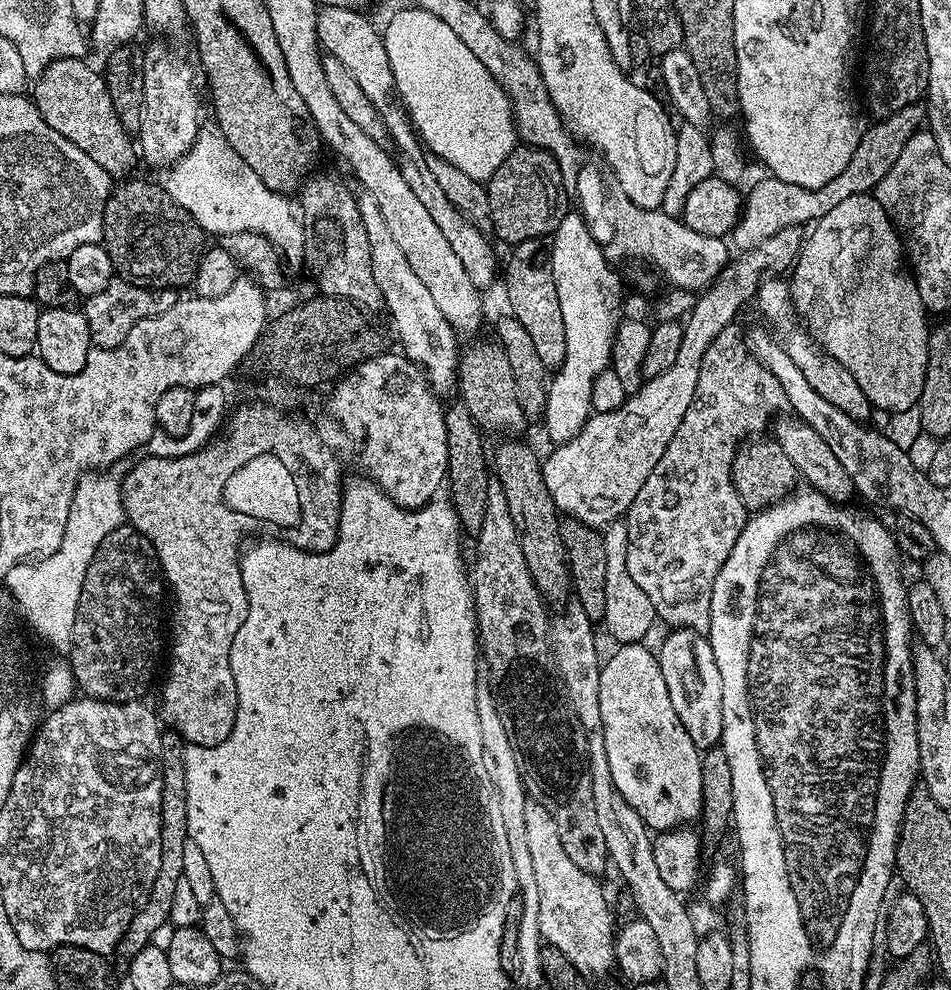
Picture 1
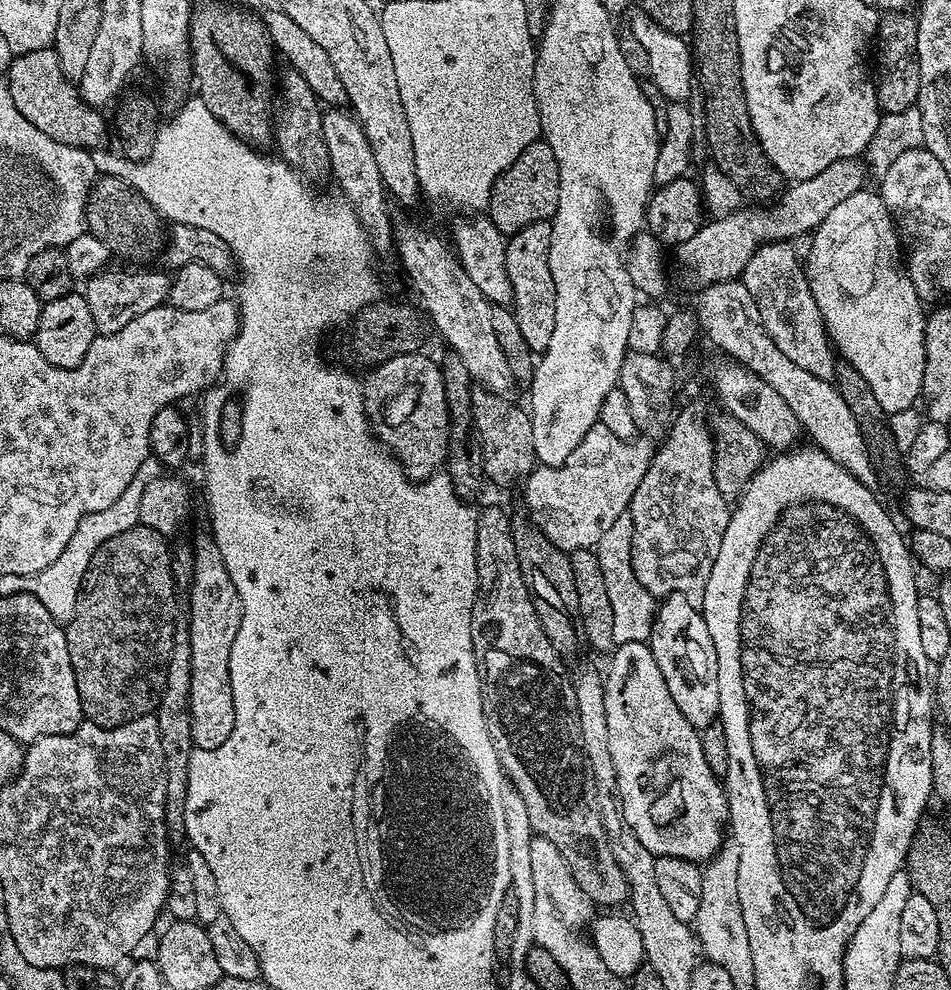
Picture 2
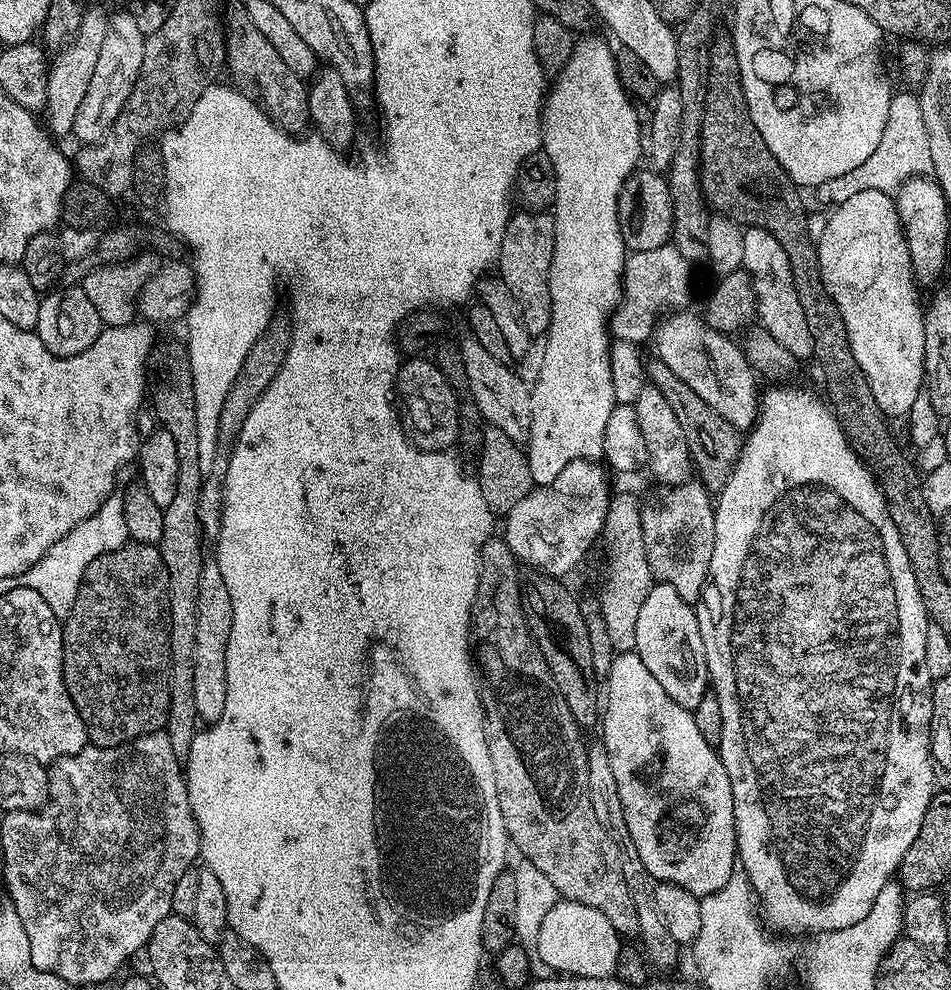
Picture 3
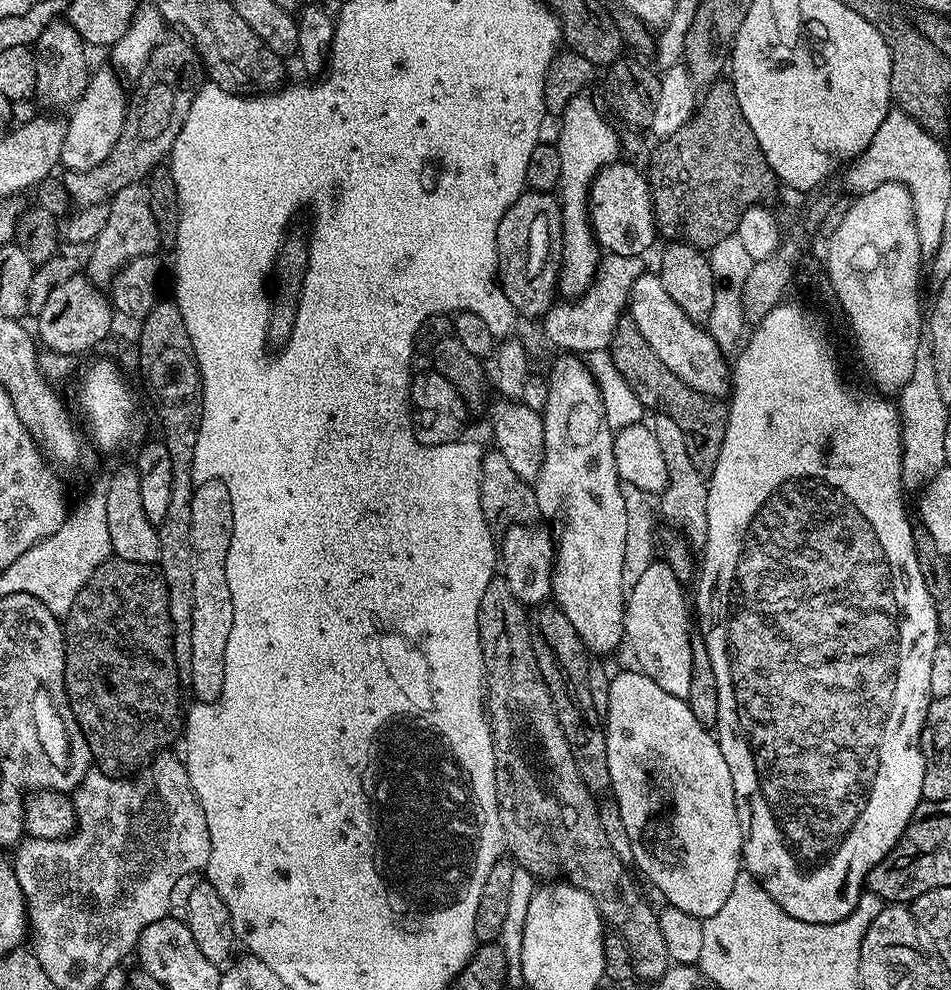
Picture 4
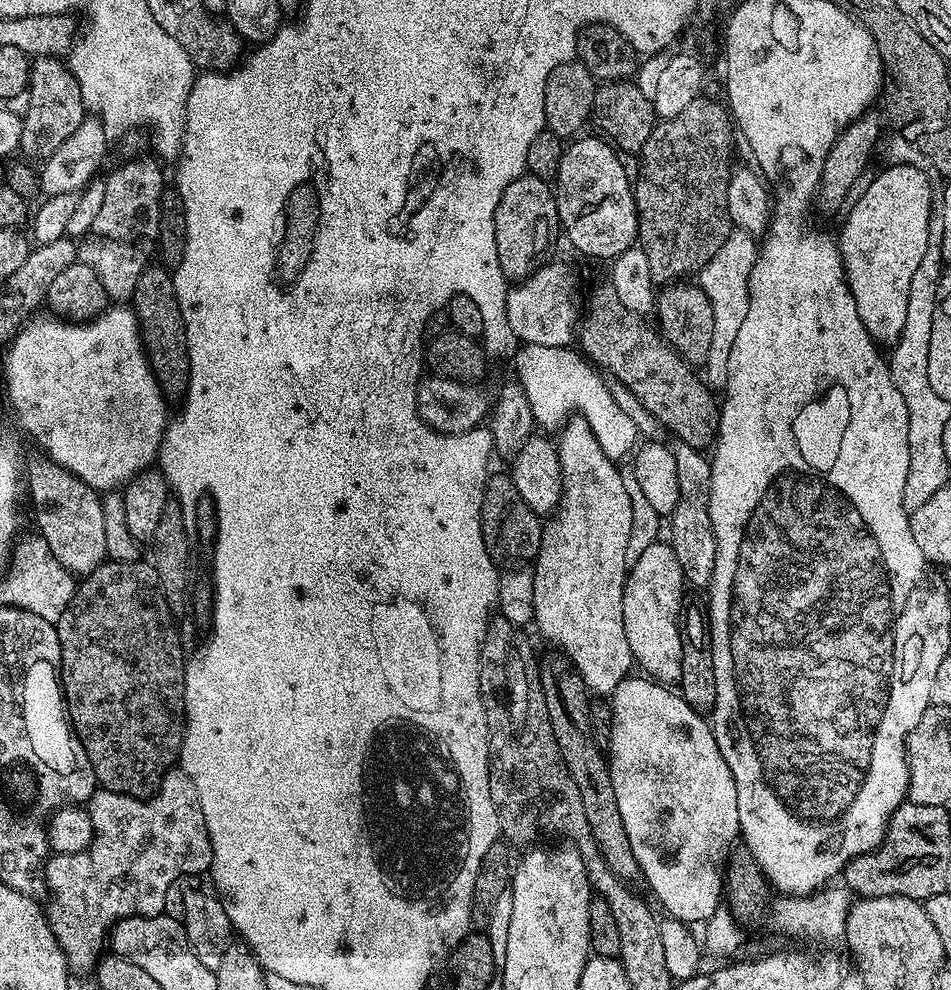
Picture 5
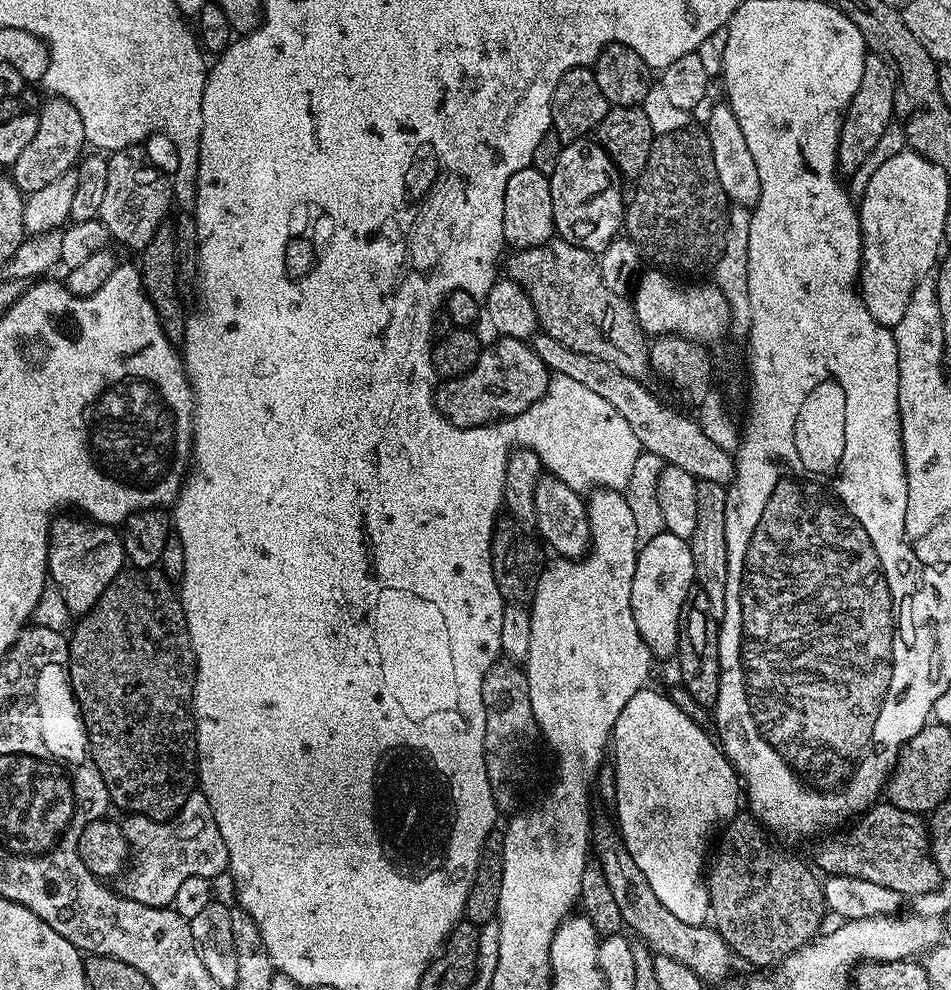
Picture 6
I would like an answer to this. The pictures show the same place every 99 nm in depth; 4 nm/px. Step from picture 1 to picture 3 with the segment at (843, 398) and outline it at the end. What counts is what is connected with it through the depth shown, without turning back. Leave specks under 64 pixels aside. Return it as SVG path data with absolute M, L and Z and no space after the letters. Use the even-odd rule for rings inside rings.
M745 227L742 238L742 268L752 280L759 327L769 332L774 342L790 350L794 358L811 357L810 330L802 315L802 302L798 302L798 290L794 290L794 274L790 270L790 258L786 258L786 250L782 250L782 242L778 242L778 238L770 234L770 230Z

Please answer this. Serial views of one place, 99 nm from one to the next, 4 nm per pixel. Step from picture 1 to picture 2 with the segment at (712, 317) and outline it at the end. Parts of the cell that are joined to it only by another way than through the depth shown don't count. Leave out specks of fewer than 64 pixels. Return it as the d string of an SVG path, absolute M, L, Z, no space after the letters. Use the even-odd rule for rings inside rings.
M597 422L588 431L586 438L574 446L574 454L570 454L566 462L557 468L537 466L523 481L524 500L532 511L531 519L542 526L544 535L556 545L559 552L571 554L574 551L595 549L602 534L606 534L606 530L610 530L610 526L614 526L614 522L618 522L618 518L627 513L634 498L634 490L638 490L654 455L651 447L648 449L646 445L636 443L621 442L618 437L610 434L610 430L606 430L604 424Z

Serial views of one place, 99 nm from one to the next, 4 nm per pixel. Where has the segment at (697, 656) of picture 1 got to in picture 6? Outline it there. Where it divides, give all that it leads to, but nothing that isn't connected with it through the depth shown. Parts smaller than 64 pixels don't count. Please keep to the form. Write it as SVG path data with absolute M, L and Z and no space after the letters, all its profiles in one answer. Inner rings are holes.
M663 531L640 546L634 566L634 582L630 586L630 606L634 610L634 622L642 642L653 657L675 657L678 646L678 618L682 614L682 602L694 586L694 560L689 541Z

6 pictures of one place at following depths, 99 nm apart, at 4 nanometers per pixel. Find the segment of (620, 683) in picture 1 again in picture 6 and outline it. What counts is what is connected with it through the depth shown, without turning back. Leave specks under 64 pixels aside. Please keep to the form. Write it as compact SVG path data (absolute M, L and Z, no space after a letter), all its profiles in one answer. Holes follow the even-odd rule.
M645 686L638 694L634 694L634 698L630 698L630 702L626 702L626 706L622 706L622 714L618 714L618 722L612 727L610 737L610 756L611 759L612 756L616 759L616 816L614 815L614 820L624 838L624 844L630 850L634 862L638 862L638 870L642 870L642 874L646 878L646 882L650 884L650 890L654 890L658 902L662 902L662 906L666 906L666 910L670 910L670 914L675 914L682 922L691 924L704 924L709 919L708 886L704 881L706 857L709 855L714 837L736 815L738 811L736 803L739 800L741 803L742 800L742 784L736 775L735 768L718 747L717 741L711 735L708 737L702 729L704 728L699 723L690 719L674 703L671 695L664 693L663 696L662 693L655 692L652 686Z

